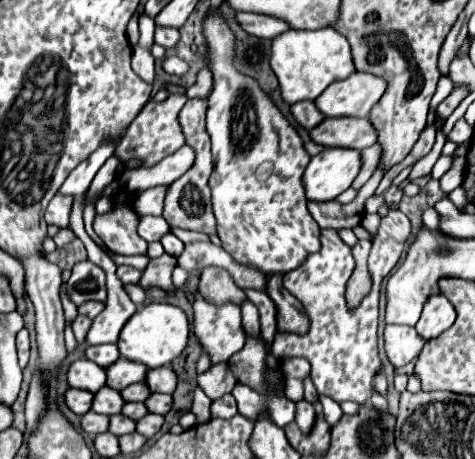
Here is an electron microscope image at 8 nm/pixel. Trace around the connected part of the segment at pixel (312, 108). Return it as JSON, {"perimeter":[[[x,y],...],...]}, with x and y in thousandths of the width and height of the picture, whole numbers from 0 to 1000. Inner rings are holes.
{"perimeter":[[[625,222],[625,227],[617,227],[613,248],[642,283],[663,279],[680,261],[680,248],[667,240],[667,231],[659,222]]]}

